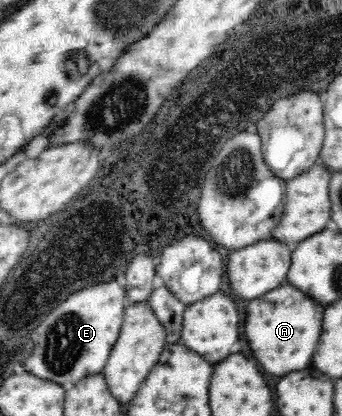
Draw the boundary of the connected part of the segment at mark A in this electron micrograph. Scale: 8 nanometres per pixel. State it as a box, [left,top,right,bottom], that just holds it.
[243,281,326,377]

